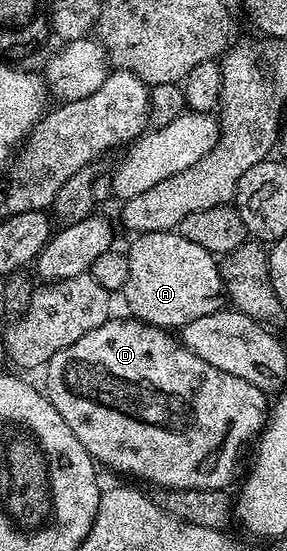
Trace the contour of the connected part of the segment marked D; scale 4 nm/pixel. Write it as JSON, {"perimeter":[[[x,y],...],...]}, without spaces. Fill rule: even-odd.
{"perimeter":[[[113,316],[109,318],[106,324],[94,328],[94,332],[86,332],[82,340],[74,340],[70,348],[62,348],[62,352],[54,352],[54,356],[49,360],[44,374],[44,386],[48,399],[58,408],[62,420],[78,436],[82,448],[97,463],[109,466],[112,470],[117,470],[120,474],[133,474],[136,478],[141,478],[144,482],[153,482],[151,485],[165,490],[185,490],[186,488],[198,488],[199,490],[222,490],[227,491],[228,485],[232,481],[235,483],[236,469],[240,466],[240,453],[244,450],[244,445],[251,443],[259,435],[260,431],[265,429],[268,415],[270,413],[270,398],[265,391],[258,389],[254,384],[246,380],[238,380],[238,376],[230,376],[230,372],[218,372],[214,364],[206,364],[190,348],[181,344],[179,337],[172,338],[167,329],[159,326],[149,326],[147,322],[140,321],[139,318],[131,316]]]}

